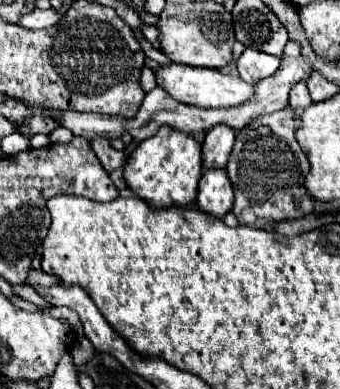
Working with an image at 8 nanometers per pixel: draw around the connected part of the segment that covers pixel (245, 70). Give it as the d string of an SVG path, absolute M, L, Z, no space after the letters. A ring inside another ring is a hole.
M246 48L242 52L242 56L236 60L236 66L238 66L242 80L246 80L250 84L258 84L260 80L272 76L278 70L280 58L272 58L260 50Z

